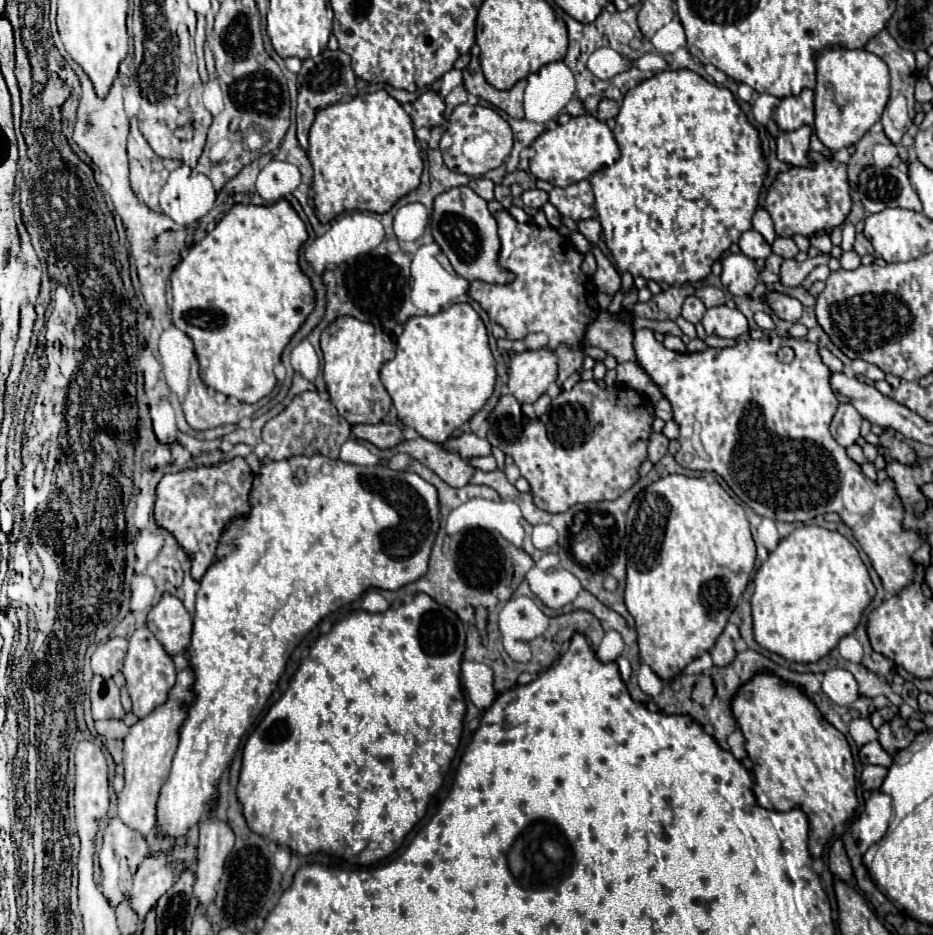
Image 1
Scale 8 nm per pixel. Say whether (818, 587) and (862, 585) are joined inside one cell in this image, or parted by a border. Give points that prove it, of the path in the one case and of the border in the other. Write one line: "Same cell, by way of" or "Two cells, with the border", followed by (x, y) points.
Same cell, by way of (841, 596)

